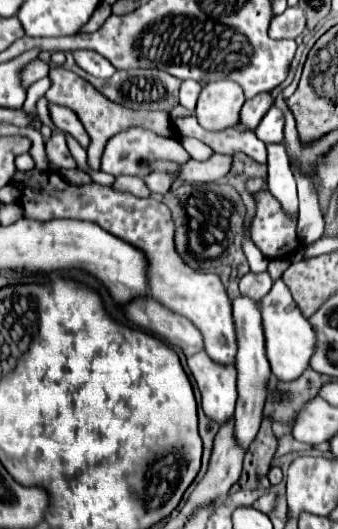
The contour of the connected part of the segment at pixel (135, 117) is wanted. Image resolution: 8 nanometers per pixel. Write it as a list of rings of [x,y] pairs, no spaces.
[[[52,67],[49,71],[49,78],[52,85],[45,93],[45,98],[53,104],[61,104],[61,106],[67,106],[71,108],[77,118],[81,120],[81,124],[85,126],[87,134],[89,134],[89,148],[87,148],[87,154],[89,154],[89,166],[93,170],[99,170],[99,160],[101,160],[101,154],[103,154],[103,148],[107,144],[107,140],[131,126],[143,126],[143,128],[149,128],[161,136],[175,136],[173,128],[171,128],[171,118],[167,112],[163,110],[157,110],[157,112],[149,112],[149,110],[129,110],[125,106],[119,106],[111,100],[107,100],[103,94],[99,94],[89,82],[85,82],[83,78],[75,76],[75,73],[60,67]]]

